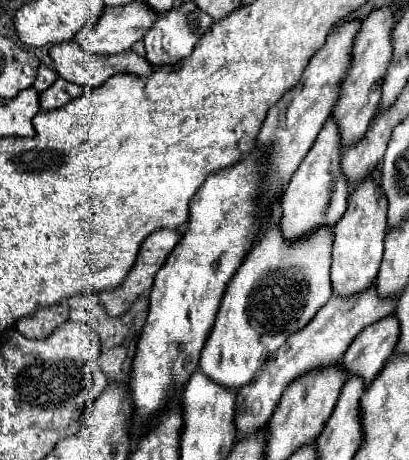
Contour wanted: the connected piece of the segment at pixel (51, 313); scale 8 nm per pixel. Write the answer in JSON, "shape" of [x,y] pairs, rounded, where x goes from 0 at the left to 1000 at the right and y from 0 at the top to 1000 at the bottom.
{"shape":[[[132,661],[132,665],[93,674],[78,687],[44,696],[39,717],[64,735],[103,735],[103,730],[117,730],[137,709],[147,709],[161,696],[166,696],[166,665]]]}

